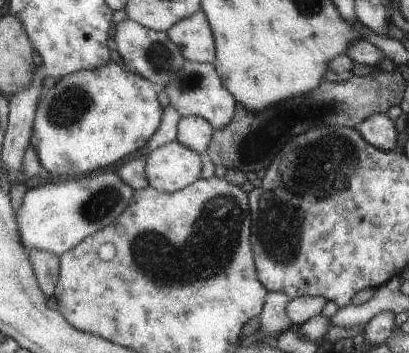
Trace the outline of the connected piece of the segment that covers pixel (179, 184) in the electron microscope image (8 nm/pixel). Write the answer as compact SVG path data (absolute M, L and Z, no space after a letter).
M176 141L154 149L144 161L147 186L162 194L179 191L199 179L200 157Z

